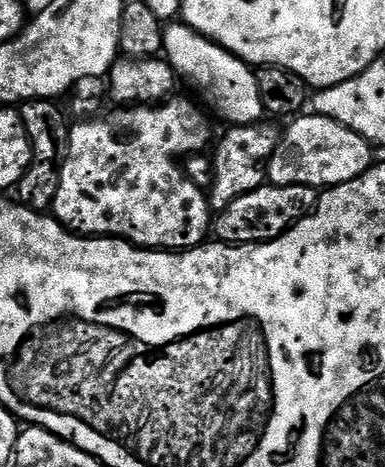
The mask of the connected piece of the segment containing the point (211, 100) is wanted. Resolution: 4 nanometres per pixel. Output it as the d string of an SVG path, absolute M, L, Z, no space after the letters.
M183 22L169 23L163 29L163 35L162 52L168 63L183 79L185 76L200 91L199 99L209 109L212 107L225 120L225 125L259 124L265 119L262 94L258 94L253 65L226 51L221 44L209 40L207 36L194 31Z

